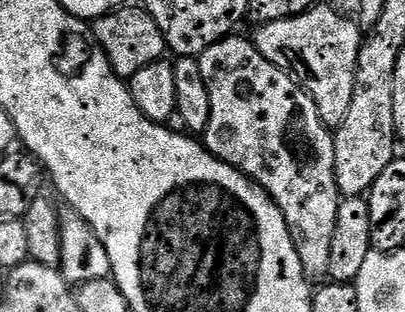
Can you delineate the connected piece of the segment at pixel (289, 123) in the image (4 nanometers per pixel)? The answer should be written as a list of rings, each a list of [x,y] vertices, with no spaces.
[[[231,35],[225,37],[223,41],[212,43],[212,47],[204,50],[202,56],[198,58],[200,75],[204,75],[204,84],[208,86],[208,99],[212,102],[212,115],[208,115],[208,127],[204,134],[204,144],[207,151],[216,159],[228,163],[232,168],[241,171],[245,177],[255,181],[276,202],[278,210],[281,211],[288,223],[288,231],[296,243],[296,255],[300,255],[300,263],[304,267],[307,278],[314,283],[325,282],[330,275],[328,263],[332,252],[332,231],[336,231],[336,211],[340,200],[340,194],[336,187],[336,147],[334,146],[333,132],[322,122],[320,111],[316,111],[316,103],[312,103],[312,99],[298,86],[297,81],[284,71],[280,71],[280,67],[268,63],[268,59],[264,59],[264,55],[260,55],[258,48],[254,46],[253,40],[246,38],[245,41],[244,38],[238,36]]]

